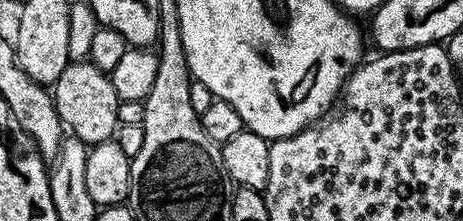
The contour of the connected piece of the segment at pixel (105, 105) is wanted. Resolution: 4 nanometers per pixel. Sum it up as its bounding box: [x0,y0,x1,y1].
[51,61,119,148]

